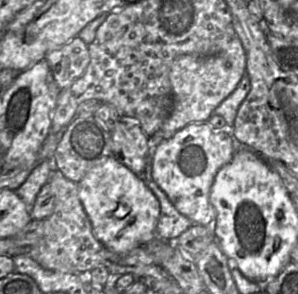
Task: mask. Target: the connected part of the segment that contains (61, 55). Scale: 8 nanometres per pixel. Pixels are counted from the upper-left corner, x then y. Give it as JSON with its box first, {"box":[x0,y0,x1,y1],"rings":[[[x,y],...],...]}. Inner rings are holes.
{"box":[45,36,90,89],"rings":[[[76,36],[62,47],[49,52],[45,60],[59,89],[66,89],[85,72],[90,61],[88,45]]]}

